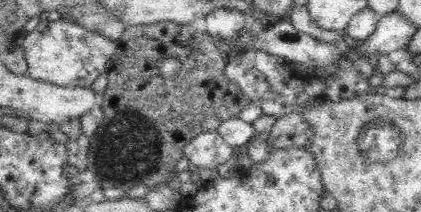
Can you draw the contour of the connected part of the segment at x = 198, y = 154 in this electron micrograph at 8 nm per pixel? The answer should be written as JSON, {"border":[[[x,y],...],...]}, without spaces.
{"border":[[[205,131],[184,147],[184,155],[189,162],[214,171],[230,158],[231,151],[231,147],[217,139],[216,131]]]}

